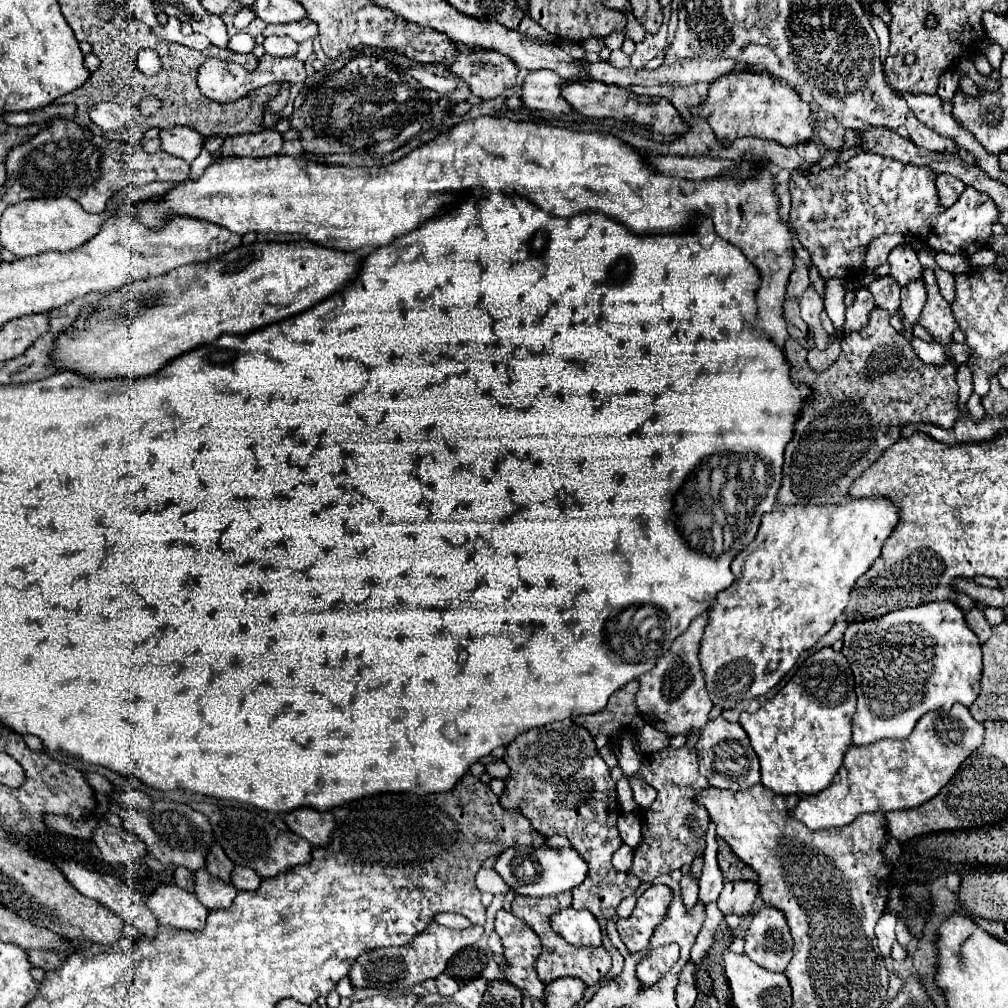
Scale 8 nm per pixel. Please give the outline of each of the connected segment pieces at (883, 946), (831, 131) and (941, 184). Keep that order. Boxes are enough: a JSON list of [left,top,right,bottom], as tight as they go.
[[876,912,896,958],[813,117,844,150],[936,174,966,208]]

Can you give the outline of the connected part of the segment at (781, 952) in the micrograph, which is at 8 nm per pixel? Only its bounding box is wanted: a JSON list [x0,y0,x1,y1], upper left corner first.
[744,906,792,972]

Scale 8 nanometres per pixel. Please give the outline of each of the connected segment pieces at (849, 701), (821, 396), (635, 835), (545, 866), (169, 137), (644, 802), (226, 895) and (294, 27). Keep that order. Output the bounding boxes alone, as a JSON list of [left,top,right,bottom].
[[740,648,856,794],[778,308,958,506],[618,814,642,850],[494,846,588,896],[160,126,204,162],[630,780,656,808],[194,870,238,910],[264,18,318,42]]

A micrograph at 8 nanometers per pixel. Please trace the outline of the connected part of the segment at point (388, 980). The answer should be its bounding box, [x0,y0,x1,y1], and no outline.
[350,922,484,990]

